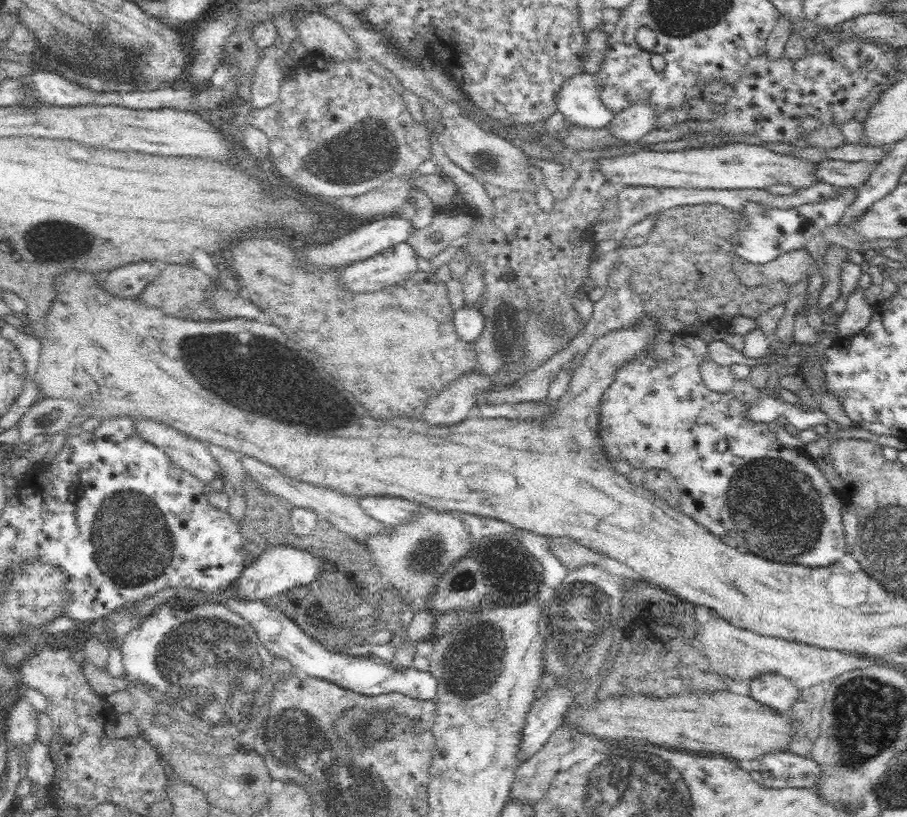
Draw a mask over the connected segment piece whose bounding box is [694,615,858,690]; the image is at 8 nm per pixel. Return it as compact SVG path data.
M714 615L706 623L696 622L695 642L701 645L703 653L708 657L711 669L716 674L723 674L730 682L750 681L760 674L781 674L791 680L794 686L803 690L816 684L828 684L833 678L852 670L858 660L848 656L852 652L836 652L824 650L814 645L802 644L798 641L764 636L746 629L741 629L721 616Z

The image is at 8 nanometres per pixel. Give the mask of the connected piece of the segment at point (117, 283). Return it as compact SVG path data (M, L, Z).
M136 262L126 264L112 270L106 278L102 276L101 285L110 294L122 298L138 298L144 286L150 284L158 276L160 270L154 262Z

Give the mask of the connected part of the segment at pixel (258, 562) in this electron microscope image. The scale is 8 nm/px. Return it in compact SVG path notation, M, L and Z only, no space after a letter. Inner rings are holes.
M276 544L267 545L257 557L249 560L242 569L242 574L233 582L231 590L235 597L252 603L259 603L264 599L280 598L288 594L294 587L309 585L318 578L322 572L322 564L306 549L294 548L290 545Z

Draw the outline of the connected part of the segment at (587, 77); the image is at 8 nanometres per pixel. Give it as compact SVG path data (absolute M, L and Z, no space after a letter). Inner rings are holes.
M588 72L571 76L555 96L557 110L566 120L584 128L604 128L616 114L604 106L597 75Z

